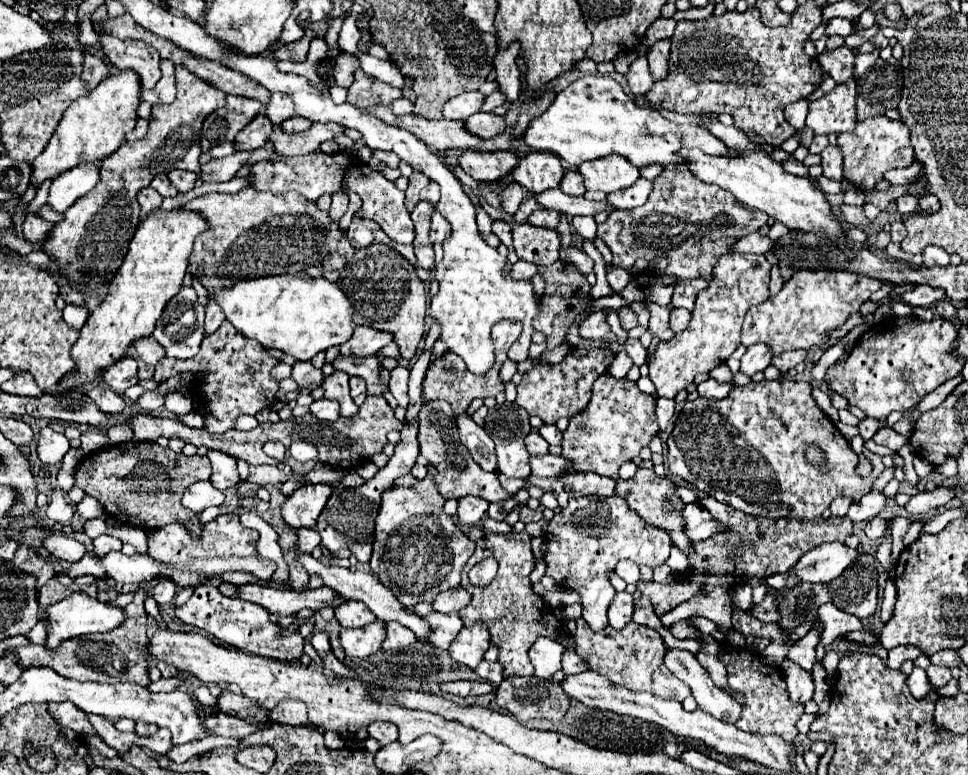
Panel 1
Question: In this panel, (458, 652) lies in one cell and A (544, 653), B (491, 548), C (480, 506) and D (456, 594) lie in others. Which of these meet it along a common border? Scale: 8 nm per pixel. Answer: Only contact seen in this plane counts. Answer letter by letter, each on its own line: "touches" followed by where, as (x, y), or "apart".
A: apart
B: touches (485, 627)
C: apart
D: apart

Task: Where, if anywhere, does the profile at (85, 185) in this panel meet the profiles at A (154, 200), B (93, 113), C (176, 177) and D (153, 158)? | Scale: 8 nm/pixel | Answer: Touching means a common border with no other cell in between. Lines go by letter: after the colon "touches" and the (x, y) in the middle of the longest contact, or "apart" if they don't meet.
A: apart
B: touches (75, 166)
C: apart
D: touches (88, 191)

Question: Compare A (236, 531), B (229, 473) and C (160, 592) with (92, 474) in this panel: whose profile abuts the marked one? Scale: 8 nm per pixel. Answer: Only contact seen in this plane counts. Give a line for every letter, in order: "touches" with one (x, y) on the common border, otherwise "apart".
A: touches (184, 526)
B: touches (210, 466)
C: apart

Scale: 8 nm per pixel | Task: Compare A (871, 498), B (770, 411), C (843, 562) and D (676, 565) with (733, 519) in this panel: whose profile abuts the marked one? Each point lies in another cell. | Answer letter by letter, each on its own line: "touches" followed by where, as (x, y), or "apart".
A: touches (851, 520)
B: touches (759, 516)
C: touches (814, 548)
D: touches (688, 570)

